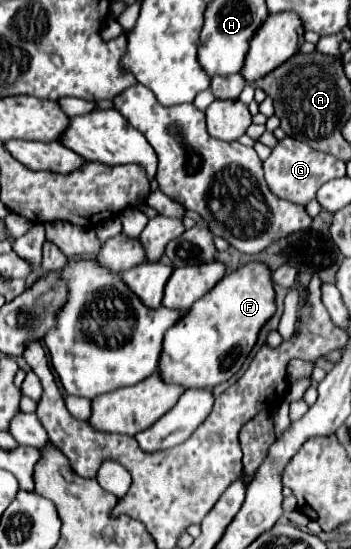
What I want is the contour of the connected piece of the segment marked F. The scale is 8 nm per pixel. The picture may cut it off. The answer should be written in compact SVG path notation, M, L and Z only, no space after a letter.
M250 261L220 279L192 309L180 325L168 329L164 353L160 355L160 375L166 383L198 389L212 389L240 371L248 353L256 345L260 329L276 313L276 293L272 271L260 261Z

